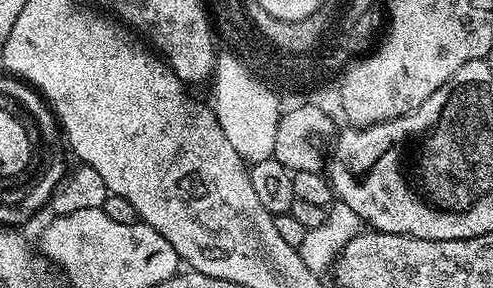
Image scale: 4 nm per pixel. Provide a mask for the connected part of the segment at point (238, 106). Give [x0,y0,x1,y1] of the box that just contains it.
[215,59,277,165]

